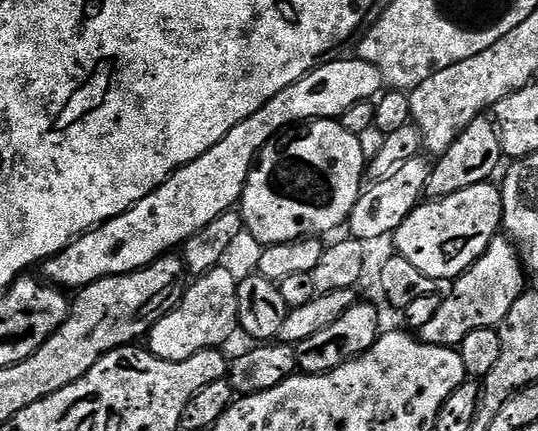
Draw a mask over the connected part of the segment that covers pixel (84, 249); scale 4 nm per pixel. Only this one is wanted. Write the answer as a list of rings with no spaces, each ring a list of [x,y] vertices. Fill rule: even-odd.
[[[345,57],[326,60],[295,84],[283,88],[283,92],[263,104],[259,112],[235,124],[235,128],[231,128],[215,148],[191,164],[180,166],[163,185],[155,188],[155,192],[139,200],[139,204],[81,234],[63,252],[48,258],[43,264],[44,277],[58,288],[76,292],[95,280],[130,274],[156,258],[176,251],[187,239],[195,236],[195,232],[207,228],[211,220],[234,209],[240,203],[245,181],[258,152],[274,141],[284,126],[304,124],[314,118],[340,119],[351,104],[368,102],[382,93],[383,79],[375,67],[362,58]]]

